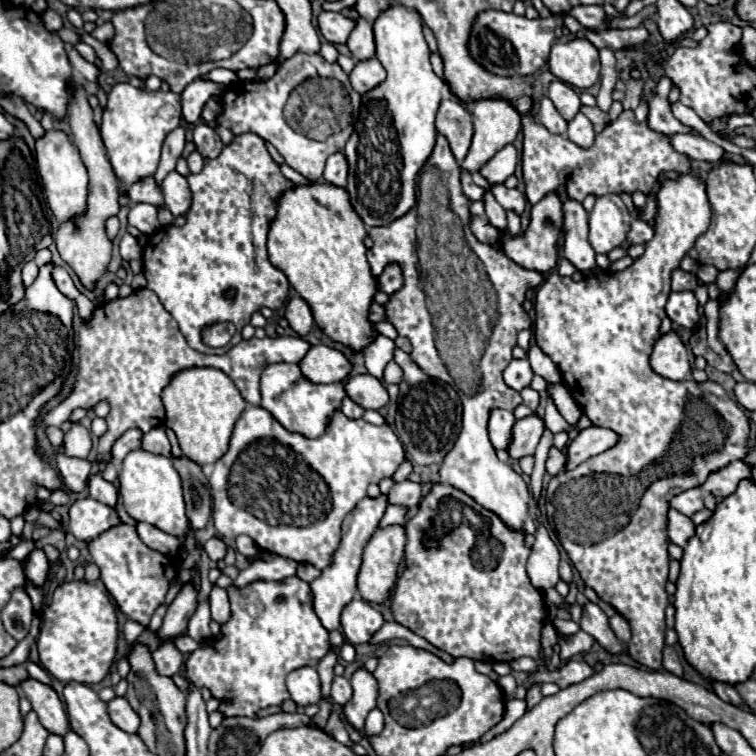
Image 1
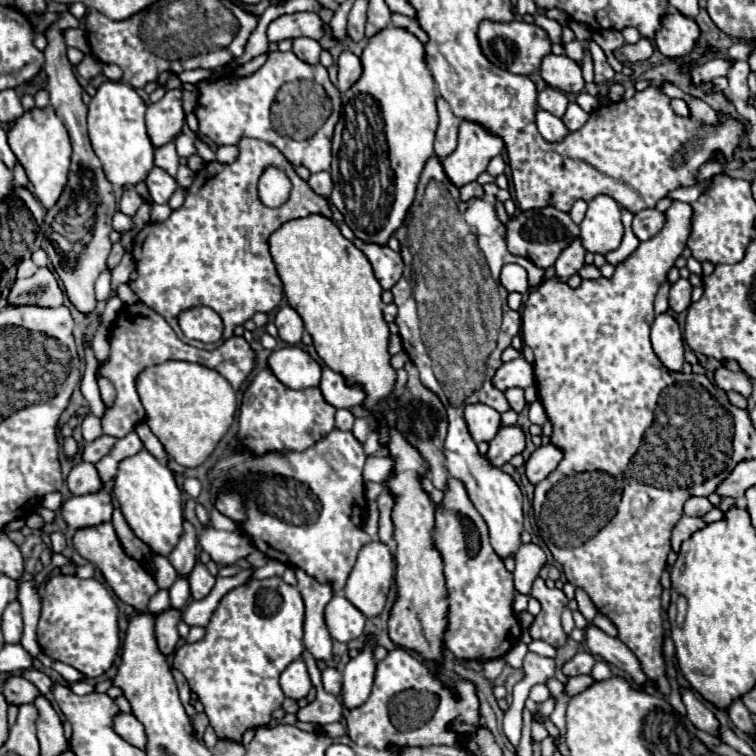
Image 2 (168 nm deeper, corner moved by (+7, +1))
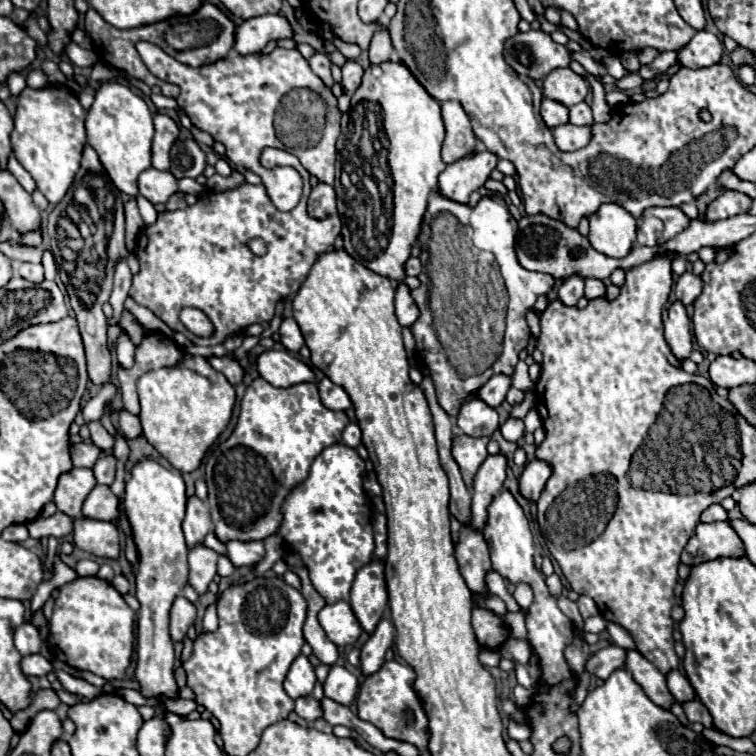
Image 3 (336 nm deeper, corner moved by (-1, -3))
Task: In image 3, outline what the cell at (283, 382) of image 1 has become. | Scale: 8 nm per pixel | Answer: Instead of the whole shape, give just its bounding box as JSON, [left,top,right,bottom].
[206,377,348,543]

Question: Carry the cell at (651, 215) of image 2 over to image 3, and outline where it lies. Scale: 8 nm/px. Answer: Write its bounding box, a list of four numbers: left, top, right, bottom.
[640,207,690,245]

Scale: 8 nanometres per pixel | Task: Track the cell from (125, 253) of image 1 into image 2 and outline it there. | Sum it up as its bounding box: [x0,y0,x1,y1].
[96,271,112,301]

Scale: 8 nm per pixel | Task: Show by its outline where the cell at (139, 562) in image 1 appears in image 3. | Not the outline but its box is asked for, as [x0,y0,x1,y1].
[74,519,120,559]

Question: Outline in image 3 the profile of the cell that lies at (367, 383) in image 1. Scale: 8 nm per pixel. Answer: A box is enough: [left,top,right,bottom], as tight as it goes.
[318,377,352,411]

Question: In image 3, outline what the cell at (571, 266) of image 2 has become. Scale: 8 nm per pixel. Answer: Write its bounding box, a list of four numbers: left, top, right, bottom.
[558,273,584,305]

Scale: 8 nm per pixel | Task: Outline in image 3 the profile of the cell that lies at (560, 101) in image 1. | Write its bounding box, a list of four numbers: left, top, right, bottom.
[542,99,568,127]

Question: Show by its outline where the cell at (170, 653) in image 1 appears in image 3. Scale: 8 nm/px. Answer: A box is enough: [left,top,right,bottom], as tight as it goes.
[170,595,196,643]

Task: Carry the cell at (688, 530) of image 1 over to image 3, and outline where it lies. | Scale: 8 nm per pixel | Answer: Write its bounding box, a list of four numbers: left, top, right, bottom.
[682,521,744,565]

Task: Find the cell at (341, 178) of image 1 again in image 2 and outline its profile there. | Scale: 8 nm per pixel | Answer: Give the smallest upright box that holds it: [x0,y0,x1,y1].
[308,171,332,197]

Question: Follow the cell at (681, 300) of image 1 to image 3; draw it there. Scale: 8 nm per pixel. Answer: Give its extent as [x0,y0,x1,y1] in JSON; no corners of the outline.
[674,271,702,307]

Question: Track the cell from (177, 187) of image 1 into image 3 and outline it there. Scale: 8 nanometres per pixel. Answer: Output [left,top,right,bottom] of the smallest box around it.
[138,167,178,205]

